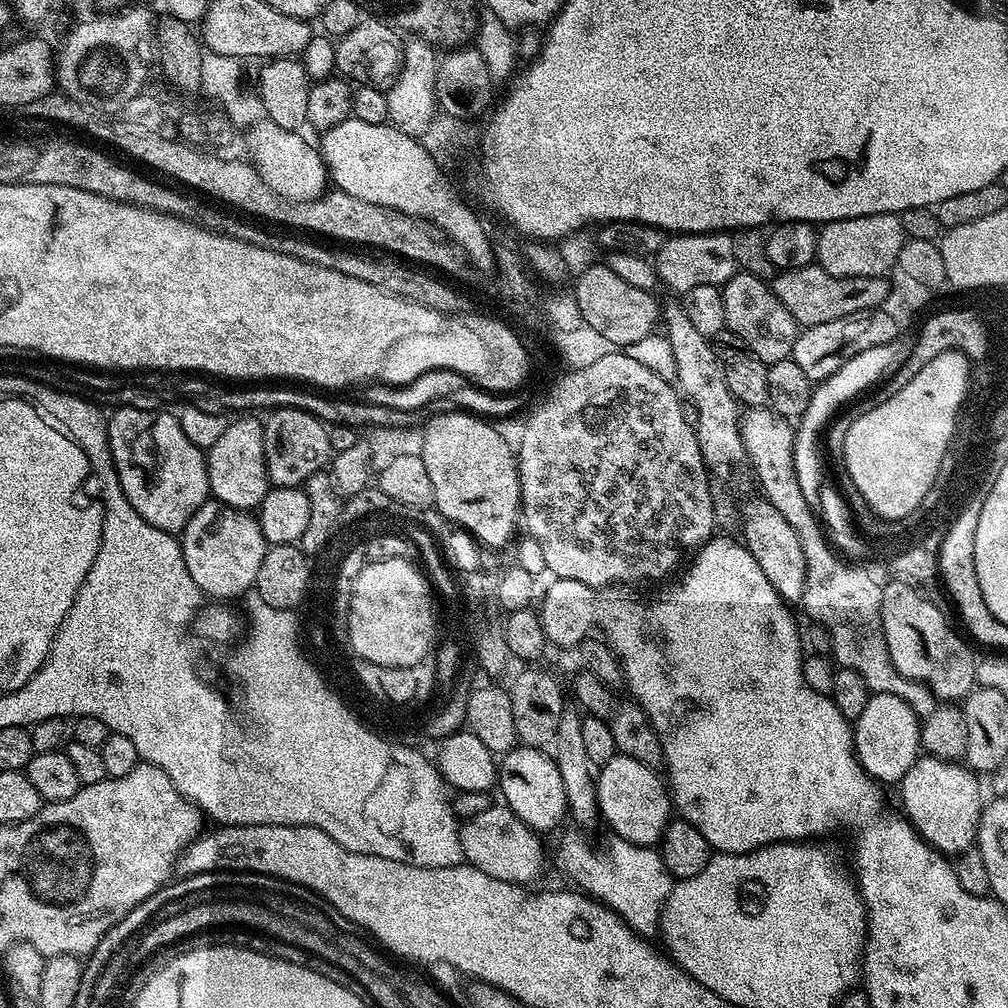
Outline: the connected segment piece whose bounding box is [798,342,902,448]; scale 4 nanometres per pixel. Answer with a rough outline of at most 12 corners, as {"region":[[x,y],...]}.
{"region":[[899,343],[870,346],[813,387],[798,421],[814,446],[841,409],[897,367]]}

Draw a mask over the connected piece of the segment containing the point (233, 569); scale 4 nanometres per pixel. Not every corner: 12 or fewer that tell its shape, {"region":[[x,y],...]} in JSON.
{"region":[[205,500],[178,539],[194,586],[250,592],[270,547],[251,511]]}

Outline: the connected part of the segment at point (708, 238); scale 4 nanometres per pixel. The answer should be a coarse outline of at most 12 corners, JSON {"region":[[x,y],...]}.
{"region":[[727,232],[672,234],[654,257],[672,294],[738,270]]}

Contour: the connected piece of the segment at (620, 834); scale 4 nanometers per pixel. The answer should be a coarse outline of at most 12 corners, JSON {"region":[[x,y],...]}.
{"region":[[599,765],[599,819],[613,837],[659,845],[674,804],[655,767]]}

